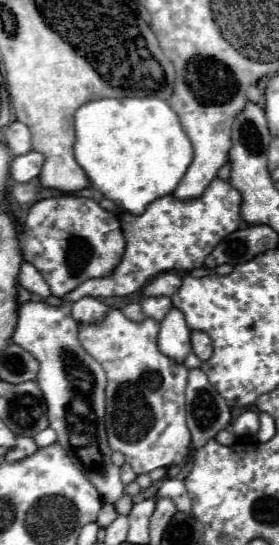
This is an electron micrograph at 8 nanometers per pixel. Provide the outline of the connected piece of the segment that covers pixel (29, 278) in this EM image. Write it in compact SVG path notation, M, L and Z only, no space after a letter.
M22 263L18 281L20 281L20 285L22 285L24 289L28 289L30 293L36 293L36 295L40 295L40 297L50 297L50 289L48 289L46 281L42 279L42 275L40 275L30 263Z

